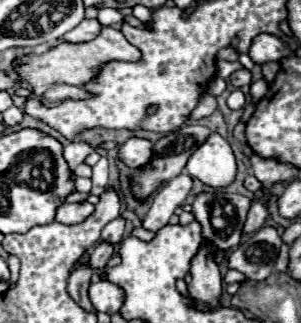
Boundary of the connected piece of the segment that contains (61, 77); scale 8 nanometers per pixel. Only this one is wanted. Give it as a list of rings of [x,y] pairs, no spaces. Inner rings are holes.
[[[103,28],[101,34],[87,44],[61,44],[55,50],[47,50],[41,56],[25,56],[23,60],[17,60],[17,68],[23,80],[27,80],[33,86],[35,94],[45,92],[51,84],[73,84],[73,86],[85,86],[87,82],[93,82],[101,68],[113,60],[121,62],[139,62],[141,50],[137,50],[133,44],[127,42],[127,38],[115,30],[115,28]]]

